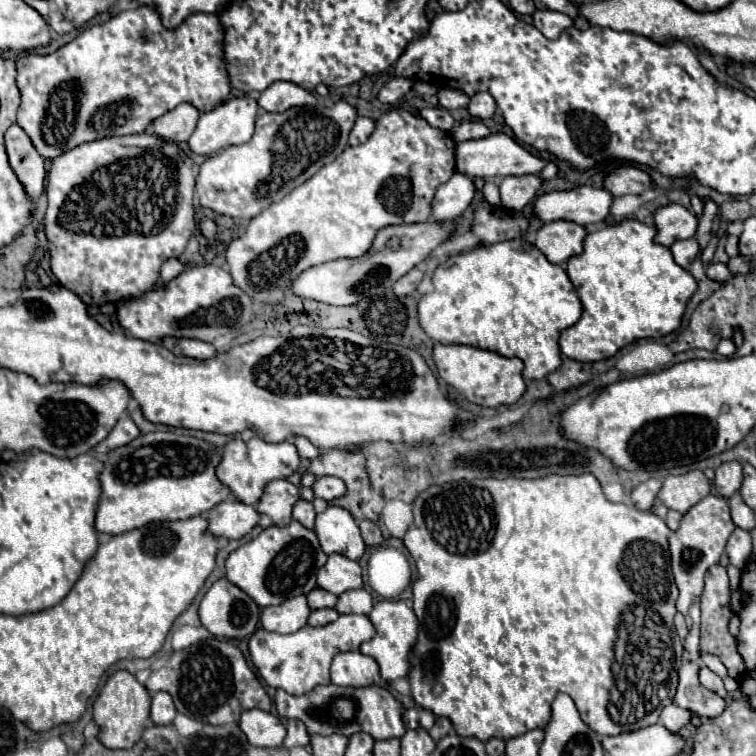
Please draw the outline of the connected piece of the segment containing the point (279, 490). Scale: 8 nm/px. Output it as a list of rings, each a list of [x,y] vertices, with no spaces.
[[[277,479],[265,487],[257,511],[269,515],[277,527],[285,527],[291,523],[291,509],[299,499],[301,495],[297,485],[289,483],[287,479]]]

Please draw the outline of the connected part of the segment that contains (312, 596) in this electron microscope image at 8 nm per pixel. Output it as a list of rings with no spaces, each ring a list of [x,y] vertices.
[[[315,587],[315,589],[307,595],[307,599],[309,599],[309,607],[311,607],[311,609],[335,607],[335,603],[337,603],[337,595],[333,595],[333,593],[325,591],[325,589],[319,589],[319,587]]]

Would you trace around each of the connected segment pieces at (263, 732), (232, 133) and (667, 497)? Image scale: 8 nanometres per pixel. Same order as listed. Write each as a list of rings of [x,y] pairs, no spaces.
[[[247,709],[241,715],[241,731],[251,745],[257,747],[281,747],[285,739],[285,727],[273,713],[261,709]]]
[[[241,97],[241,99],[225,101],[217,109],[213,109],[209,113],[203,113],[199,117],[195,131],[189,137],[189,141],[187,141],[187,147],[195,155],[209,157],[209,155],[217,153],[219,149],[227,149],[231,145],[247,143],[251,139],[251,135],[253,135],[253,129],[255,129],[255,117],[257,117],[257,101],[255,99]]]
[[[689,471],[683,475],[669,475],[657,497],[667,509],[687,513],[697,501],[707,497],[709,491],[711,483],[703,471]]]

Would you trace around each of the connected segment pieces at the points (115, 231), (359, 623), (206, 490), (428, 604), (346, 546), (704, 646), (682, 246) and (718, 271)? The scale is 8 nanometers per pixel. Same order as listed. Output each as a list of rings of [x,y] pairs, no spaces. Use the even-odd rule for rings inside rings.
[[[151,135],[103,137],[81,143],[51,161],[45,227],[51,253],[51,269],[65,289],[81,297],[87,307],[139,297],[159,279],[159,267],[169,257],[179,257],[193,235],[193,161],[169,141]]]
[[[339,615],[337,621],[323,625],[323,627],[311,627],[305,625],[303,629],[281,635],[271,633],[265,629],[257,629],[249,639],[249,651],[251,661],[257,667],[259,675],[269,687],[285,689],[287,693],[301,695],[309,693],[309,689],[331,683],[329,679],[329,667],[331,659],[341,651],[357,651],[363,641],[369,641],[375,635],[375,627],[369,621],[367,615]]]
[[[173,431],[145,433],[145,435],[139,435],[135,441],[131,441],[129,445],[111,451],[105,459],[105,469],[99,477],[103,485],[103,493],[101,493],[97,521],[95,521],[97,531],[119,535],[119,533],[137,529],[141,525],[147,525],[151,521],[177,521],[177,519],[189,519],[211,511],[221,501],[227,501],[233,497],[231,489],[223,485],[215,475],[215,469],[219,467],[221,459],[223,459],[223,449],[207,441],[173,433]]]
[[[591,473],[549,475],[541,479],[509,477],[509,479],[455,481],[451,483],[451,489],[433,485],[415,499],[413,513],[415,513],[415,523],[405,533],[403,543],[417,563],[417,581],[413,583],[413,611],[419,619],[419,639],[411,653],[411,671],[409,671],[409,683],[415,703],[429,709],[437,717],[447,717],[453,723],[457,735],[475,737],[483,743],[489,741],[489,737],[499,737],[507,741],[511,737],[523,735],[525,731],[543,729],[551,719],[551,703],[559,691],[565,691],[575,701],[581,719],[589,725],[589,729],[593,729],[601,737],[623,733],[625,731],[623,725],[629,725],[629,731],[643,729],[639,727],[639,723],[645,721],[645,715],[655,715],[653,721],[657,723],[659,713],[667,703],[671,703],[671,697],[675,697],[677,689],[675,651],[671,647],[673,647],[675,601],[679,595],[669,565],[669,543],[667,543],[669,527],[661,517],[657,517],[653,511],[639,511],[631,505],[607,501],[599,481]],[[627,547],[629,547],[629,573],[635,583],[639,577],[639,593],[625,583],[619,571],[619,563]],[[631,607],[641,607],[643,625],[635,625],[623,619],[625,611]],[[435,681],[443,683],[445,687],[441,695],[431,693],[431,685]]]
[[[329,505],[325,513],[317,515],[315,533],[321,549],[327,555],[339,553],[349,559],[359,559],[365,553],[365,543],[359,535],[359,527],[347,509]]]
[[[713,565],[713,569],[709,569],[709,573],[705,575],[705,589],[701,595],[701,643],[699,643],[699,653],[713,653],[717,655],[723,665],[729,671],[729,677],[733,677],[735,681],[743,681],[745,679],[745,663],[741,659],[741,655],[737,653],[737,645],[735,645],[735,637],[729,633],[727,625],[729,625],[729,577],[725,567],[721,565]]]
[[[685,239],[685,241],[675,241],[671,245],[671,253],[677,265],[681,265],[683,269],[689,269],[691,261],[699,255],[699,243],[695,239]]]
[[[711,263],[707,267],[707,277],[713,279],[713,281],[719,281],[719,283],[727,283],[729,277],[731,277],[731,273],[729,273],[729,269],[727,269],[725,263]]]

